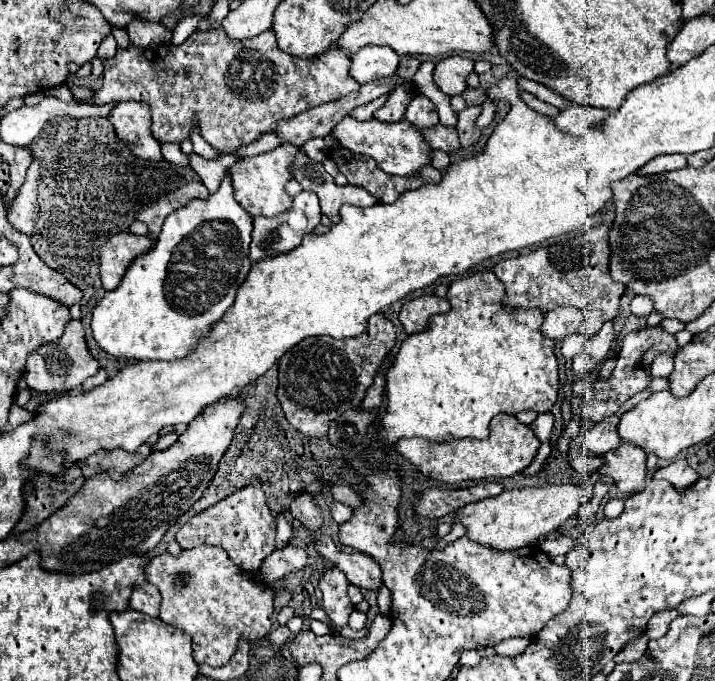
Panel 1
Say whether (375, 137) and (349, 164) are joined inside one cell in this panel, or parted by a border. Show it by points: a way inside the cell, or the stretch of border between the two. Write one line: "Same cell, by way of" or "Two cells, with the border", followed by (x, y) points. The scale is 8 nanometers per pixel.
Two cells, with the border (340, 146), (346, 147), (358, 156), (367, 156), (368, 158), (375, 159), (377, 165), (385, 173), (389, 173), (389, 175), (409, 176), (419, 171)

